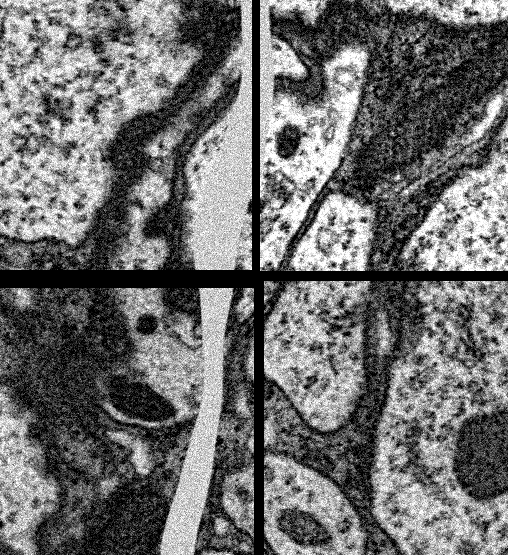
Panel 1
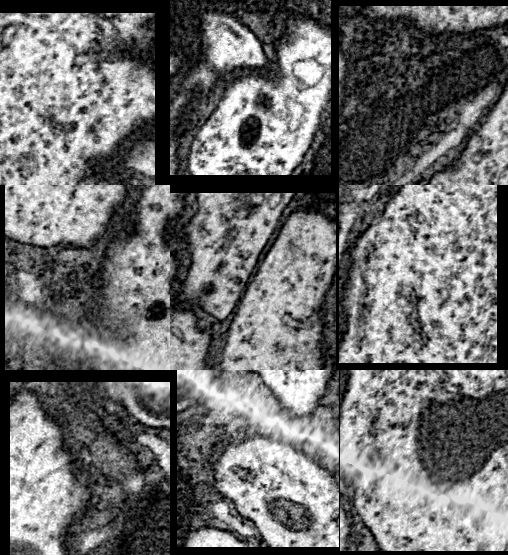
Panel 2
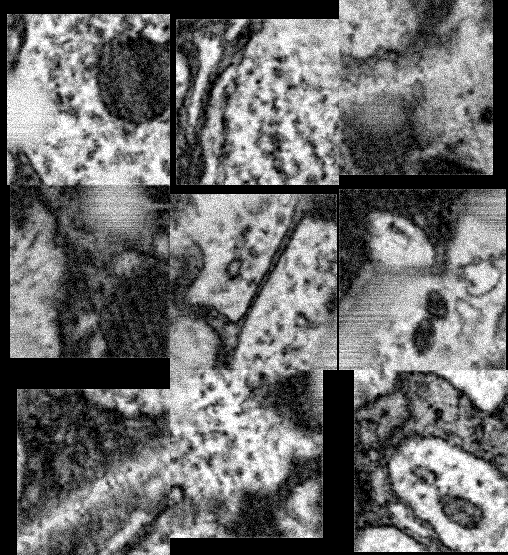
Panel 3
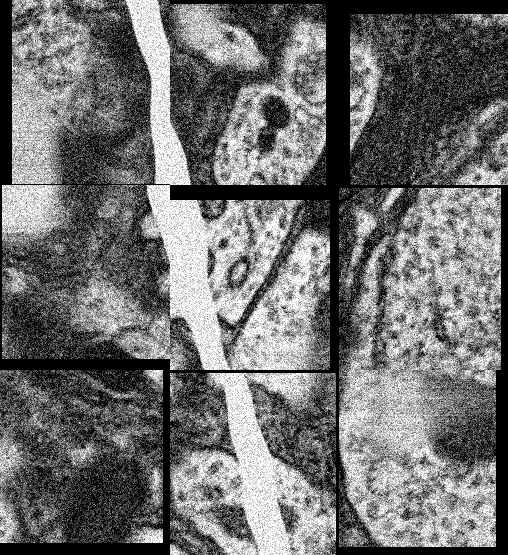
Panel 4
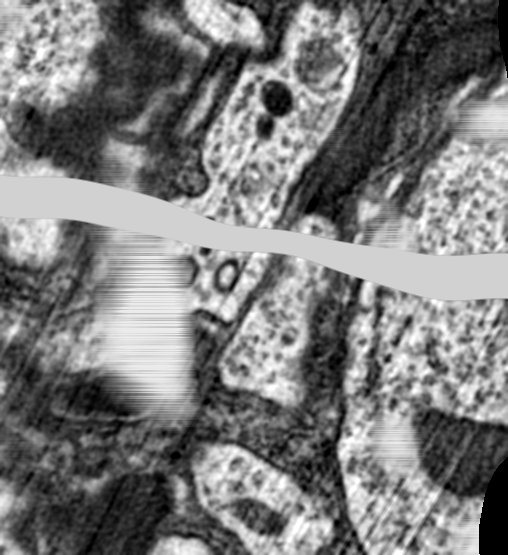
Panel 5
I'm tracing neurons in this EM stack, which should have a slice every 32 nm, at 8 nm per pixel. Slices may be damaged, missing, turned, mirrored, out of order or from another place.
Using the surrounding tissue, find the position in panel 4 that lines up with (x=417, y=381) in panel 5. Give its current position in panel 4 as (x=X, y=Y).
(x=426, y=356)

